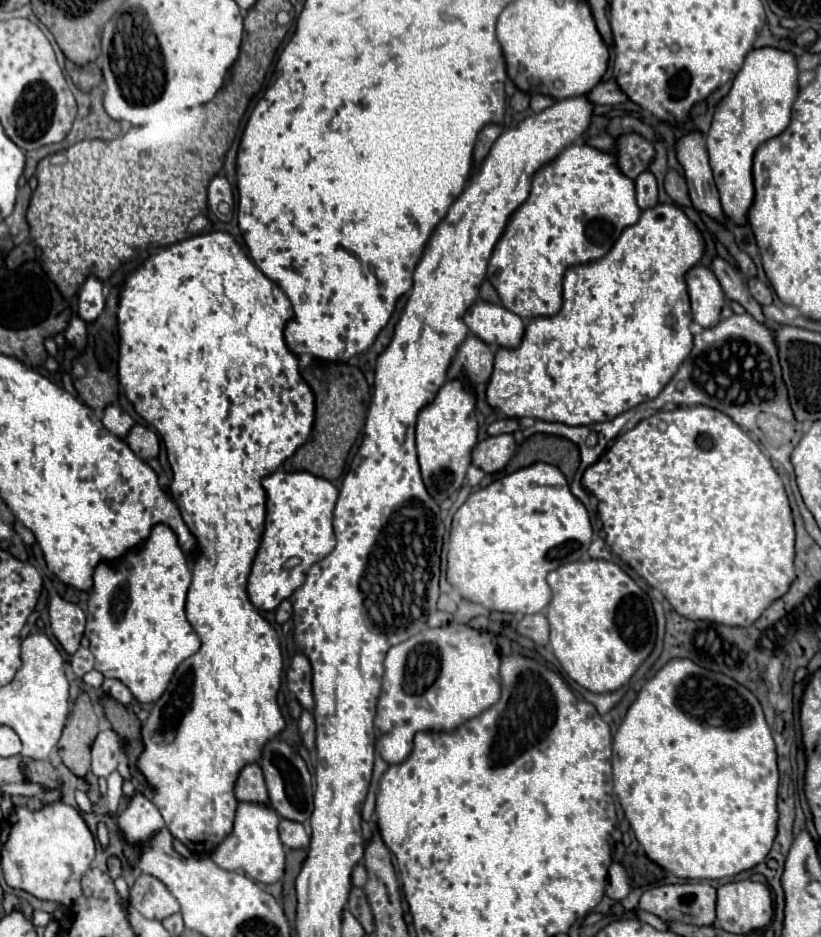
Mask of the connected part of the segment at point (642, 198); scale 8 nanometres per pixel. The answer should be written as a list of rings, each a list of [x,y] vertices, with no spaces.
[[[645,170],[635,180],[635,186],[637,186],[637,204],[639,204],[639,208],[641,210],[653,208],[657,204],[657,182],[655,182],[655,176],[649,170]]]

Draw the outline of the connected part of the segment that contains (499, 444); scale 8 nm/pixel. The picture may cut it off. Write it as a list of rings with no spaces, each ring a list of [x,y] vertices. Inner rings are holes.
[[[499,434],[499,436],[489,436],[481,440],[473,448],[473,464],[483,468],[485,472],[499,472],[505,468],[505,464],[511,460],[511,456],[517,450],[517,442],[511,434]]]

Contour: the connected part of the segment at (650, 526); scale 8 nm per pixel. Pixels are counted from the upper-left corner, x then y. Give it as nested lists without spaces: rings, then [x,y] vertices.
[[[709,406],[675,408],[671,412],[657,412],[651,418],[641,420],[633,430],[621,434],[615,444],[593,466],[587,468],[583,486],[599,500],[599,518],[603,522],[603,530],[607,534],[605,540],[611,552],[627,562],[641,578],[647,580],[647,584],[661,590],[673,610],[685,618],[709,620],[725,626],[751,626],[759,614],[763,614],[763,610],[775,602],[775,598],[787,594],[791,582],[795,580],[795,524],[783,482],[775,472],[771,460],[761,452],[759,444],[753,442],[731,418],[727,418],[727,414],[719,410],[713,410]]]

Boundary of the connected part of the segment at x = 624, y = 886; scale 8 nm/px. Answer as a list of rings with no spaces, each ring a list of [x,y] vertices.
[[[613,862],[609,866],[609,882],[607,882],[607,890],[605,894],[613,900],[623,900],[629,894],[629,882],[627,882],[627,874],[625,868],[619,862]]]

